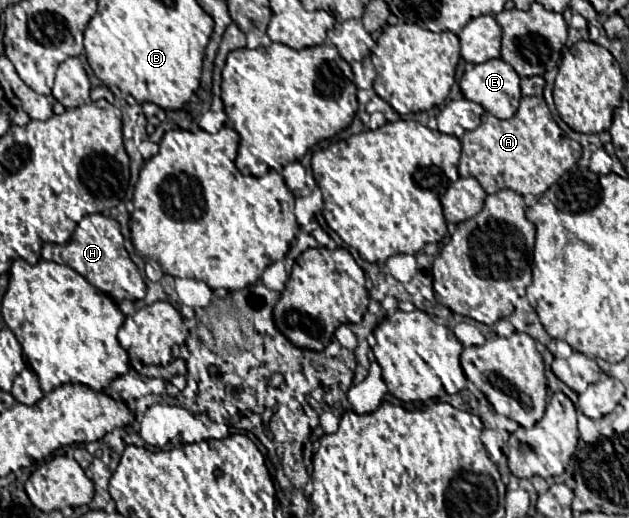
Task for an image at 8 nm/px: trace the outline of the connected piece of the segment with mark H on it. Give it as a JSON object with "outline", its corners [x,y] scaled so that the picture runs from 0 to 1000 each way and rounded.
{"outline":[[[161,411],[137,415],[116,450],[116,459],[103,471],[72,471],[68,475],[68,498],[107,510],[116,521],[122,521],[132,537],[138,537],[154,560],[176,571],[183,583],[192,579],[224,579],[231,571],[231,544],[224,537],[221,517],[205,498],[196,456],[189,448],[189,432],[183,423]]]}

